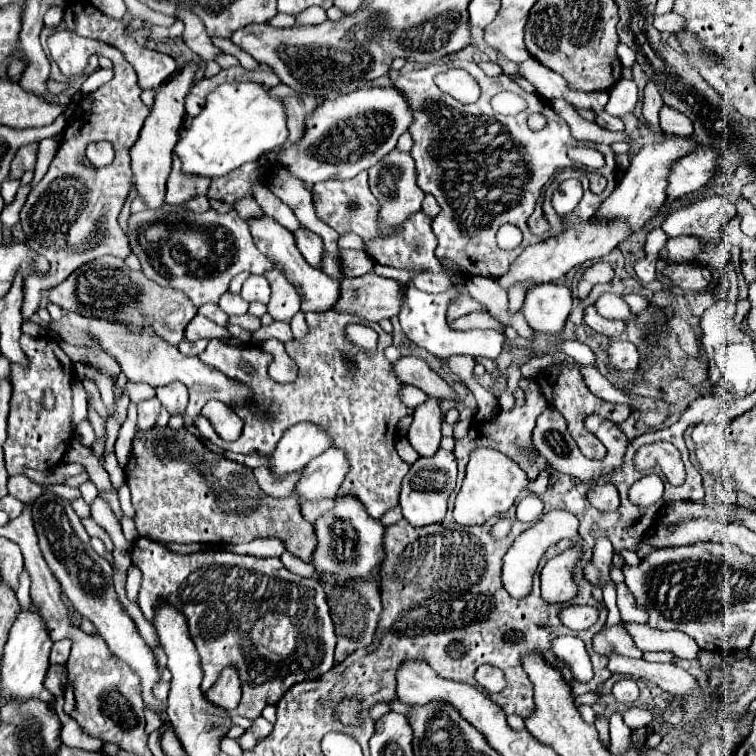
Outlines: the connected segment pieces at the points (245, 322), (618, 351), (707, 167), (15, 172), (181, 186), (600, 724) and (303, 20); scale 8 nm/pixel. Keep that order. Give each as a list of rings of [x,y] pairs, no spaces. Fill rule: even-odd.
[[[243,314],[243,316],[229,316],[229,324],[239,324],[241,328],[245,328],[245,330],[249,330],[249,332],[255,332],[255,330],[259,330],[261,320],[259,320],[257,316]]]
[[[613,342],[609,346],[609,362],[615,370],[619,372],[627,372],[627,370],[635,370],[641,362],[641,354],[639,350],[631,344],[631,342]]]
[[[697,146],[691,154],[683,156],[679,162],[673,162],[665,190],[667,200],[677,200],[705,186],[713,176],[713,168],[717,168],[717,158],[711,150],[703,150],[703,146]]]
[[[33,142],[33,144],[27,144],[27,146],[21,146],[11,162],[11,178],[21,178],[25,170],[33,170],[35,162],[37,162],[37,148],[39,148],[39,142]]]
[[[173,162],[165,198],[173,206],[185,206],[195,196],[207,196],[209,184],[209,178],[183,178],[183,174],[179,174],[179,162]]]
[[[597,716],[595,718],[595,728],[599,732],[599,740],[605,748],[609,748],[609,718],[605,716]]]
[[[313,6],[311,10],[305,10],[305,14],[301,14],[301,16],[297,18],[297,22],[299,22],[299,24],[313,24],[313,26],[323,24],[325,20],[327,20],[325,10],[323,10],[323,8],[319,8],[319,6]]]

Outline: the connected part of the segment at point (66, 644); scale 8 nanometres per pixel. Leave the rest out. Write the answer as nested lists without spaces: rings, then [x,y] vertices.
[[[69,638],[55,642],[53,648],[51,648],[51,664],[65,664],[67,658],[69,658],[71,644],[73,644],[73,642],[71,642]]]

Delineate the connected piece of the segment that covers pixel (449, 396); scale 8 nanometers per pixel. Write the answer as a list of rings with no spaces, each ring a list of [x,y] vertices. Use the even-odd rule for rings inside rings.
[[[413,356],[401,358],[399,362],[395,362],[395,374],[405,384],[413,384],[413,386],[421,388],[427,396],[433,396],[441,402],[443,400],[459,402],[459,396],[455,394],[455,390],[419,358],[413,358]]]

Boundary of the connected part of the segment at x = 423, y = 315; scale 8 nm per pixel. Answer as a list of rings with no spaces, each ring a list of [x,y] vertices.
[[[411,282],[405,284],[403,306],[399,310],[399,322],[401,322],[403,332],[409,336],[409,340],[413,340],[421,348],[429,350],[437,358],[449,358],[449,356],[455,356],[455,354],[469,354],[469,356],[483,356],[483,358],[495,360],[499,356],[503,340],[505,340],[503,332],[499,332],[499,330],[459,332],[459,330],[451,330],[447,326],[447,322],[445,322],[447,306],[459,296],[459,292],[465,288],[465,284],[453,284],[453,286],[455,286],[453,290],[447,290],[443,294],[427,294],[427,292],[417,290]]]

